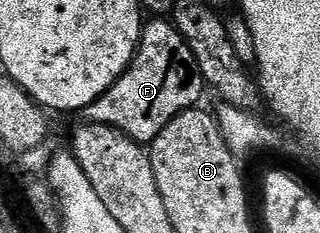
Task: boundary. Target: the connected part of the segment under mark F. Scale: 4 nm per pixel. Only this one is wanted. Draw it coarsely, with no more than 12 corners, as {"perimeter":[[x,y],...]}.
{"perimeter":[[152,19],[86,110],[148,147],[206,92],[173,22]]}

